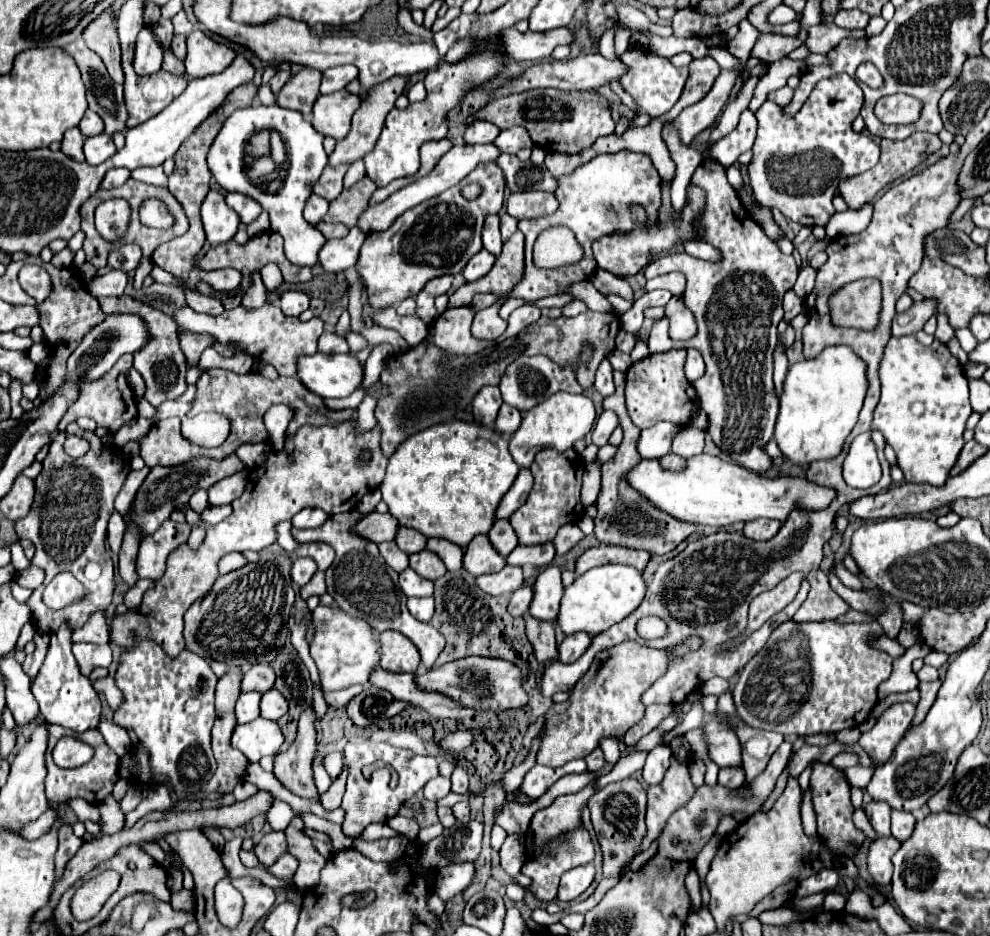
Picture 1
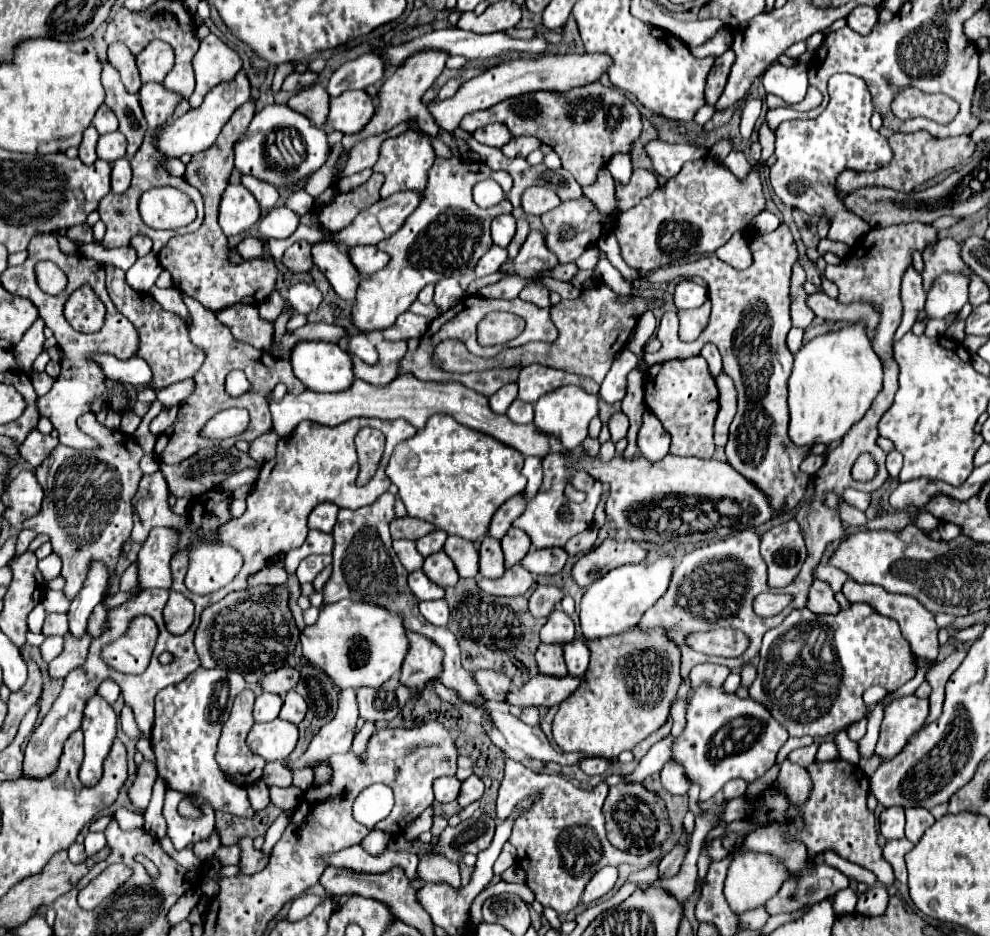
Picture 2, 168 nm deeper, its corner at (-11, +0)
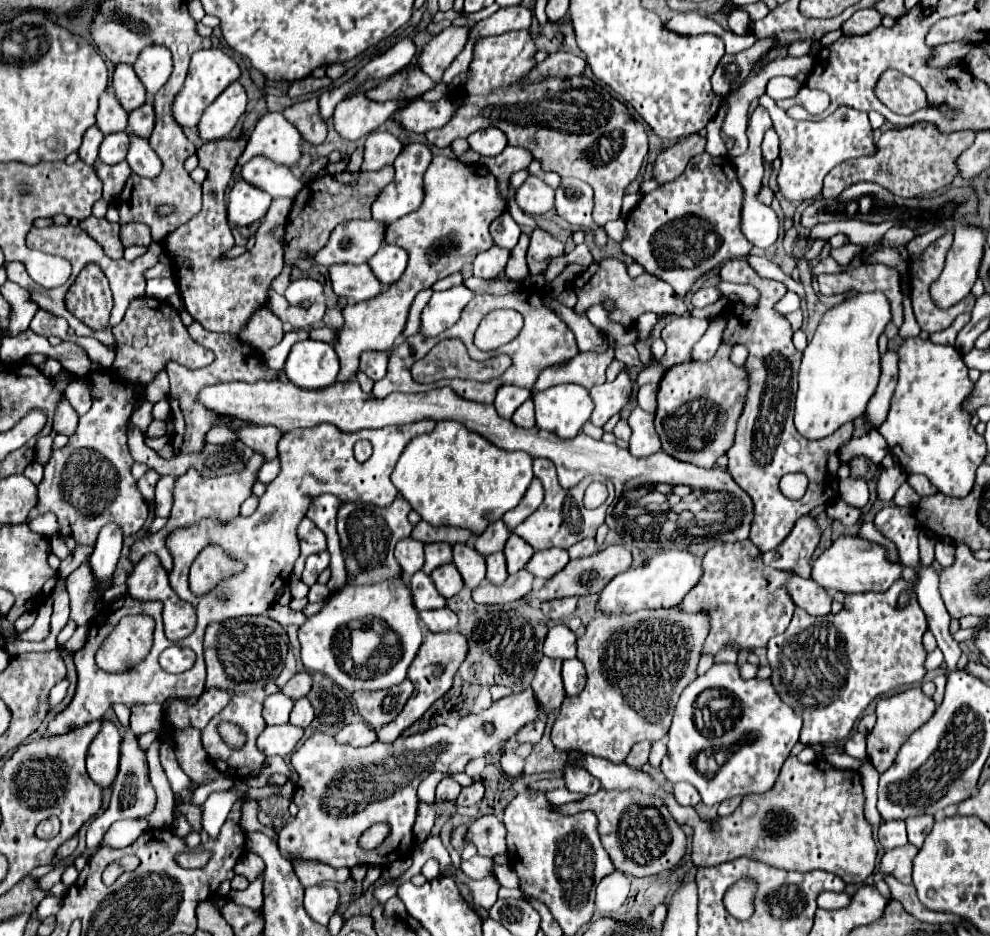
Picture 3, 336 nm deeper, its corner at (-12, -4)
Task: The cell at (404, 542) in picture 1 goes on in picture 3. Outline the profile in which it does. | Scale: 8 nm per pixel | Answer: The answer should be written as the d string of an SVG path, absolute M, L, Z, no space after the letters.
M436 542L436 544L426 544L426 562L424 562L424 572L430 574L434 568L450 564L452 562L452 546L446 542Z

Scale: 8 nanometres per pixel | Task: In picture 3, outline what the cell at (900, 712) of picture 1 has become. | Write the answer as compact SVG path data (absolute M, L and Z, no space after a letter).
M912 686L904 692L884 696L878 700L878 706L876 706L878 720L876 720L876 726L872 728L872 732L868 734L868 758L876 766L878 772L886 772L892 766L902 744L908 740L908 736L912 732L916 732L924 722L928 722L932 718L934 710L936 710L934 700L930 696L926 696L920 690L920 686Z

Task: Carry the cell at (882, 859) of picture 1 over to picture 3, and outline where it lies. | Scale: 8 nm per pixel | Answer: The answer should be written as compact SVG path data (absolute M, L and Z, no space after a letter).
M912 844L888 850L876 868L874 882L884 880L886 876L894 876L902 884L912 884L912 860L916 854L918 854L918 848Z

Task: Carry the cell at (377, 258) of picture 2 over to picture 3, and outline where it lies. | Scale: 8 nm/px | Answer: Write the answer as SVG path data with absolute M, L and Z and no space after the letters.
M382 244L378 254L374 254L368 264L372 266L372 272L378 276L378 280L388 288L392 282L400 280L400 276L404 274L408 264L408 254L398 246Z

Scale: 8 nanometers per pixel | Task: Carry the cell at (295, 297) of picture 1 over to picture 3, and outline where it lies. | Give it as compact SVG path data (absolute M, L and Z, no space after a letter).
M300 278L300 280L290 282L290 286L286 288L284 296L294 306L310 306L314 302L324 300L324 288L314 278Z

